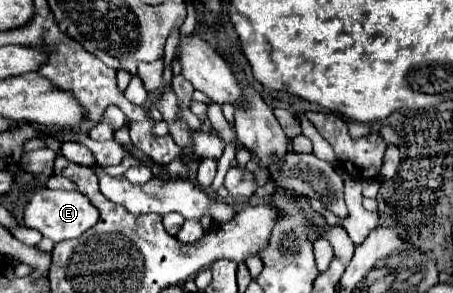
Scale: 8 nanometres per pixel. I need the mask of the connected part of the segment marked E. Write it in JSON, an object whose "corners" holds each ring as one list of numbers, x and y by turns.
{"corners":[[40,188,30,196,30,200,24,206,24,224,28,228,38,230,42,236,46,236,54,242,62,242,62,240,68,240,68,238,78,238,82,232,86,232,96,222,98,222,98,210,78,190,64,192,64,190]]}

